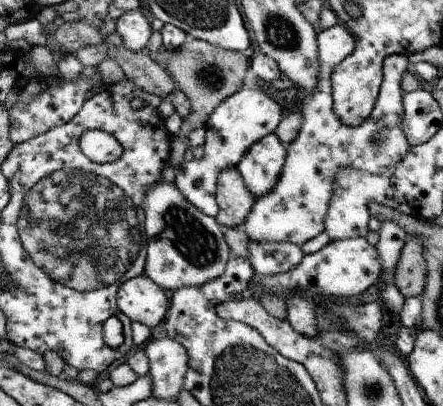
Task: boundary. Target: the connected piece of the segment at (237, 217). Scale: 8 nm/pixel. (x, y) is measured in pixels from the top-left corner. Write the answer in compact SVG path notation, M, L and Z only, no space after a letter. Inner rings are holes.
M226 167L220 173L217 201L221 205L221 213L216 219L221 226L237 227L248 219L256 198L250 193L239 169Z

